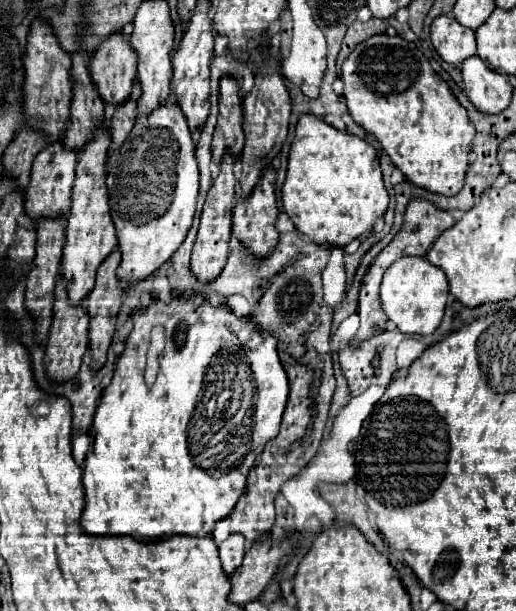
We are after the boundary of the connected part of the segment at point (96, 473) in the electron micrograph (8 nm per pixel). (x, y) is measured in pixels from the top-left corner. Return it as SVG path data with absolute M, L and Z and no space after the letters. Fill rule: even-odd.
M171 296L171 302L151 302L149 306L143 306L131 314L133 330L125 340L125 350L117 358L115 374L111 378L111 384L103 390L99 406L93 416L91 426L91 446L87 452L87 458L83 462L83 486L85 486L85 508L81 516L81 526L87 534L101 534L101 536L139 536L139 538L159 538L159 536L173 536L173 534L189 534L189 536L209 536L215 522L225 518L233 506L237 504L239 496L243 494L247 486L247 474L255 464L255 458L263 452L263 446L279 434L281 414L285 410L287 394L289 394L289 378L287 372L281 366L279 352L277 352L277 340L271 334L263 334L257 324L251 322L251 318L237 316L233 310L225 304L211 304L207 298L197 306L195 310L195 296ZM155 324L165 326L167 340L165 350L159 354L159 374L157 380L149 386L145 382L145 362L147 362L147 350L149 350L149 332Z

